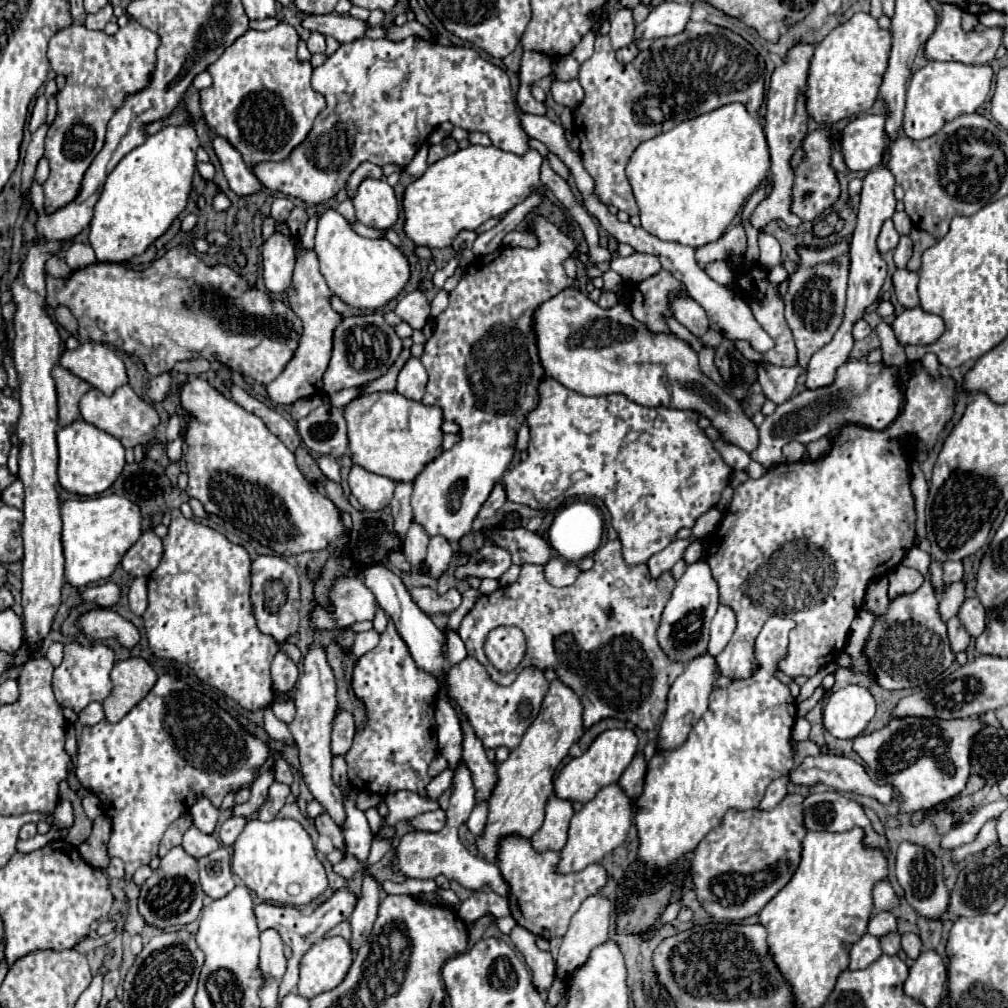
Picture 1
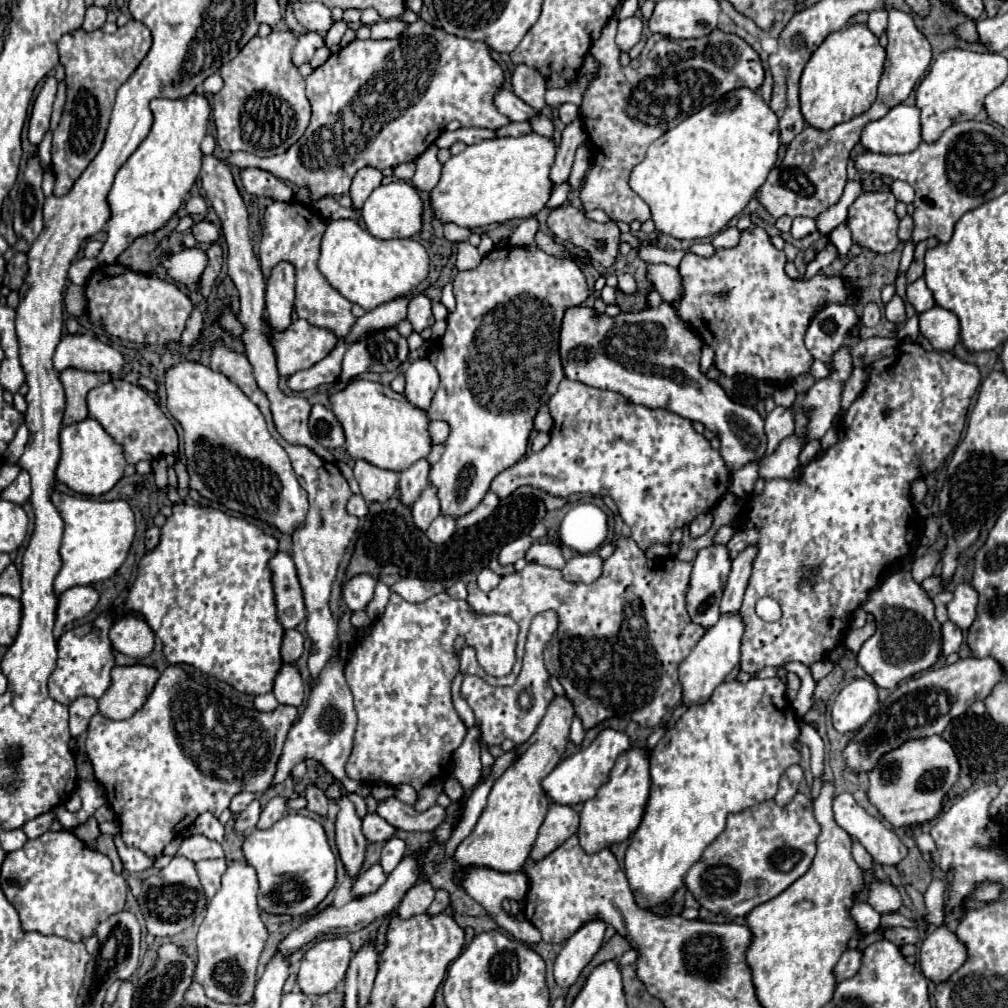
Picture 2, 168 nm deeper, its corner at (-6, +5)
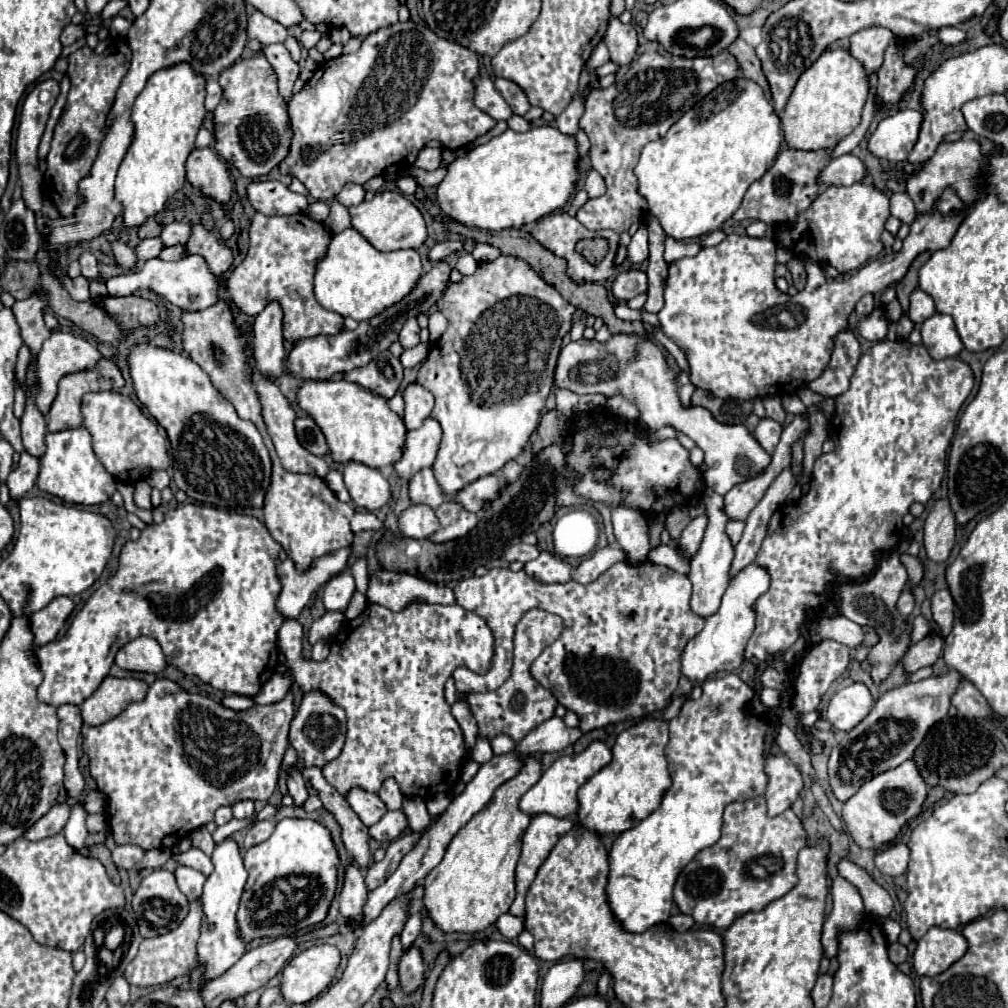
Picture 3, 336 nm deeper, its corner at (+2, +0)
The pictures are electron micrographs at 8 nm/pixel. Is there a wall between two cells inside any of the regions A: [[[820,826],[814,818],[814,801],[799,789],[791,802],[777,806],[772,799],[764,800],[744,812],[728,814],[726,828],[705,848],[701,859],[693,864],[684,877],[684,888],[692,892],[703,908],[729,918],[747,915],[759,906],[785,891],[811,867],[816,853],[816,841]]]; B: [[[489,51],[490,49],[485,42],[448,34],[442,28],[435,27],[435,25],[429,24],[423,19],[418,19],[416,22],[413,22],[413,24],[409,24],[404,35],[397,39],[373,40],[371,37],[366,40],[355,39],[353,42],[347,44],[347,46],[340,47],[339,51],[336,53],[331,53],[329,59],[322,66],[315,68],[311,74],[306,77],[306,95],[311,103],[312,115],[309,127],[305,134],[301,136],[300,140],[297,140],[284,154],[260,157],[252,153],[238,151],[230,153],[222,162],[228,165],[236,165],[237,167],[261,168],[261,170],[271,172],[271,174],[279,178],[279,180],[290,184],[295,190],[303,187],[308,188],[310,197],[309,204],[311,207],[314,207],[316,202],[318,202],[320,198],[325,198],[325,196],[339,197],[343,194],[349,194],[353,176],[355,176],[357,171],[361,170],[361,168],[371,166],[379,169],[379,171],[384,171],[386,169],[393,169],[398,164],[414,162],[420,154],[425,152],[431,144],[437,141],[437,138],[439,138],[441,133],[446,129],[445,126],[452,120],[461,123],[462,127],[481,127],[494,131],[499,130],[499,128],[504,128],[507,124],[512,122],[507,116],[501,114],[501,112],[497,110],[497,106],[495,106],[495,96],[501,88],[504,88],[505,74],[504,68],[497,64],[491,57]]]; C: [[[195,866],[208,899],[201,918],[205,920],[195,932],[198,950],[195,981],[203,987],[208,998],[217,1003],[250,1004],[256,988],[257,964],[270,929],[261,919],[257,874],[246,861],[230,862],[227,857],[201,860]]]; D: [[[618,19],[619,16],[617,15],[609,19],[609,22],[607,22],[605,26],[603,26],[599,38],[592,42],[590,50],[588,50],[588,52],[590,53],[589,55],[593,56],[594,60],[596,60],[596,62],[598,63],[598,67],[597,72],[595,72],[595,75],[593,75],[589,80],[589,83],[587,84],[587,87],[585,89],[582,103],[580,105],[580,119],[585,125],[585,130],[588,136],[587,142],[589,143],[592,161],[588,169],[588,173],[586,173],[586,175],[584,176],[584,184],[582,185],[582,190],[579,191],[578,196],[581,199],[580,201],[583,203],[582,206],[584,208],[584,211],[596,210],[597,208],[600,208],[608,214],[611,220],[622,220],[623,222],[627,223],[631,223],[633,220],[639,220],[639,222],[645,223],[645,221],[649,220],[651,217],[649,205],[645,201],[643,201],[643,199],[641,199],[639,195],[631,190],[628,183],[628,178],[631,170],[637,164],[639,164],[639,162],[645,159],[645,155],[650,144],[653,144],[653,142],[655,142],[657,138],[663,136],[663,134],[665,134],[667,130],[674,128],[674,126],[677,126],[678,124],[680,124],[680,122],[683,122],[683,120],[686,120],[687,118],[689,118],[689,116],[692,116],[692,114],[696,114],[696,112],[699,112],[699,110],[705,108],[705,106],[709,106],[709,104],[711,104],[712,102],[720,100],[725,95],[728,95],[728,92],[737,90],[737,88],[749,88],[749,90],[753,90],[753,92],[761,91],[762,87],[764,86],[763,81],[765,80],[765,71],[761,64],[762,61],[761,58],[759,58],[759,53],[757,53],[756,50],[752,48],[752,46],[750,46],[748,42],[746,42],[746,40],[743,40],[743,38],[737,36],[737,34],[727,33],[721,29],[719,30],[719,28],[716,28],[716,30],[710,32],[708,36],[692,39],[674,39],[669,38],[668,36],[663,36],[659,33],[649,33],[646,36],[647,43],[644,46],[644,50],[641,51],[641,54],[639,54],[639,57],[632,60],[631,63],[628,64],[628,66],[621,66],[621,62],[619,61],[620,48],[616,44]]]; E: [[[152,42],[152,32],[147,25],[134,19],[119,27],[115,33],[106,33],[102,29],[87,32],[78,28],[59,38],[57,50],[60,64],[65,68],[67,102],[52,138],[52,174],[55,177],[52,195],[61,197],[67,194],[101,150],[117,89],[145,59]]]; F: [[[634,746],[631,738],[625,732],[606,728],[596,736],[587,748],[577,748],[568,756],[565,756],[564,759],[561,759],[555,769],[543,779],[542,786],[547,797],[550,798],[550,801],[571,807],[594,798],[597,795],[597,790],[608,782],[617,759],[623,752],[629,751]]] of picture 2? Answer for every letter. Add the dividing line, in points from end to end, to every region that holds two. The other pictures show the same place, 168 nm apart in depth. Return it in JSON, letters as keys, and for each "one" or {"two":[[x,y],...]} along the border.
{"A":"one","B":"one","C":{"two":[[230,862],[220,877],[220,887],[210,900]]},"D":"one","E":"one","F":"one"}

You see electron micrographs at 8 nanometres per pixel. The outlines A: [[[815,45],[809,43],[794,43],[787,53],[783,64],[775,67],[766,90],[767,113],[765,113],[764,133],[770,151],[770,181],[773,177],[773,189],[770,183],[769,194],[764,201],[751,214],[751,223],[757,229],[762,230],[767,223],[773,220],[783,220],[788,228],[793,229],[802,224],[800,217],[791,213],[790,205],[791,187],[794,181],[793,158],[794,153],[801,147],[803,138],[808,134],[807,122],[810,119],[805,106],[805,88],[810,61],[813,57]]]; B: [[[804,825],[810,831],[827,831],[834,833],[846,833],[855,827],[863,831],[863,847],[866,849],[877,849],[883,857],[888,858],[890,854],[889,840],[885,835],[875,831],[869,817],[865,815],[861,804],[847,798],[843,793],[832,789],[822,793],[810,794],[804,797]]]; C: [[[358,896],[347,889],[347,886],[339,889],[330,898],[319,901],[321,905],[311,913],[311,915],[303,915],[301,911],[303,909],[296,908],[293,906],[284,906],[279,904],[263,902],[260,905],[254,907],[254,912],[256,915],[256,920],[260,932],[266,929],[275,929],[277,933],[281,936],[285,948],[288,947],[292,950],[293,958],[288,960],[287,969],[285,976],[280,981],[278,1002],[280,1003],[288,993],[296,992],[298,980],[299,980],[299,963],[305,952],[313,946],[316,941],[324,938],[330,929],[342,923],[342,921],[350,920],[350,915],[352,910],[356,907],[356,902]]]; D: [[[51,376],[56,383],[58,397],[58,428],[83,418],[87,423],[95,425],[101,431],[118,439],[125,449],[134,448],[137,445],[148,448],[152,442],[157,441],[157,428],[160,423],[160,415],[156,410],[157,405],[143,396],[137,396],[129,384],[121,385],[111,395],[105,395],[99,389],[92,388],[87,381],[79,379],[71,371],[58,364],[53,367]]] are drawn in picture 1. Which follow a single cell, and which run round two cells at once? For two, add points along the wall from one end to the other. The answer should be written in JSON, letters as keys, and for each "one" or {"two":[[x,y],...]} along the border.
{"A":"one","B":"one","C":"one","D":{"two":[[92,388],[79,400],[79,412],[82,417]]}}

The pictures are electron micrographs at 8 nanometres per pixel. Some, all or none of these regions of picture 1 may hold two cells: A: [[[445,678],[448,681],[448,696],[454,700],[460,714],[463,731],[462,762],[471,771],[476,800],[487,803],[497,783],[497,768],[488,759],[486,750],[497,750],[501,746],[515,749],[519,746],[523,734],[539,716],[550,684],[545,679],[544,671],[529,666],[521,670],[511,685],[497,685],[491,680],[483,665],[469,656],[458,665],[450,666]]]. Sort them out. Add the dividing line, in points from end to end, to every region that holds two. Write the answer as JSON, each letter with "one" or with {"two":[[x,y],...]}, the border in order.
{"A":{"two":[[460,715],[464,716],[485,750]]}}

